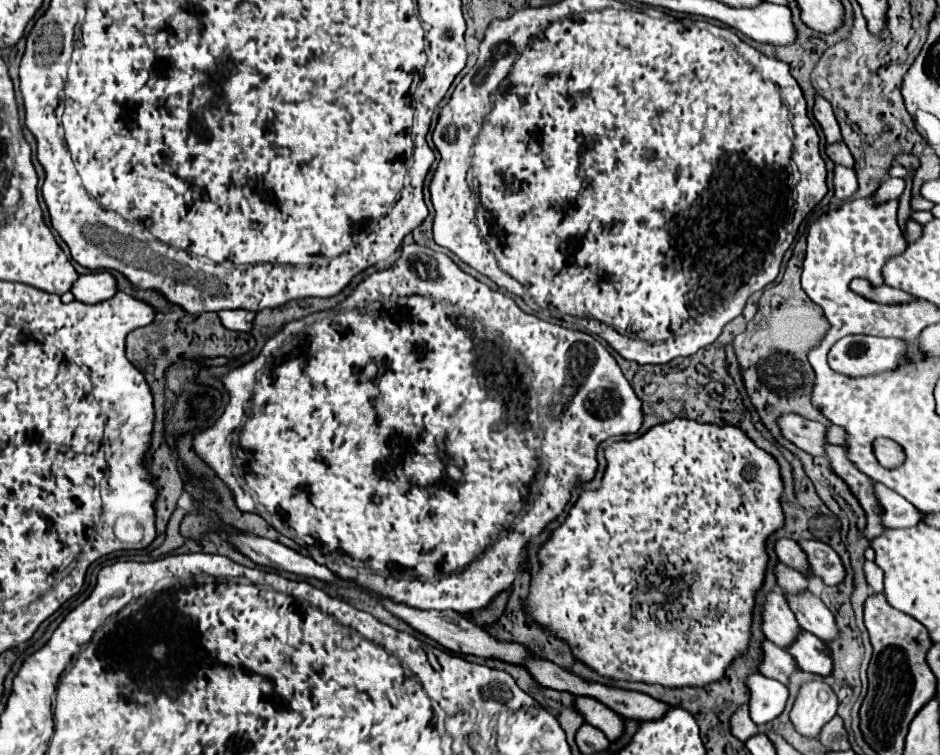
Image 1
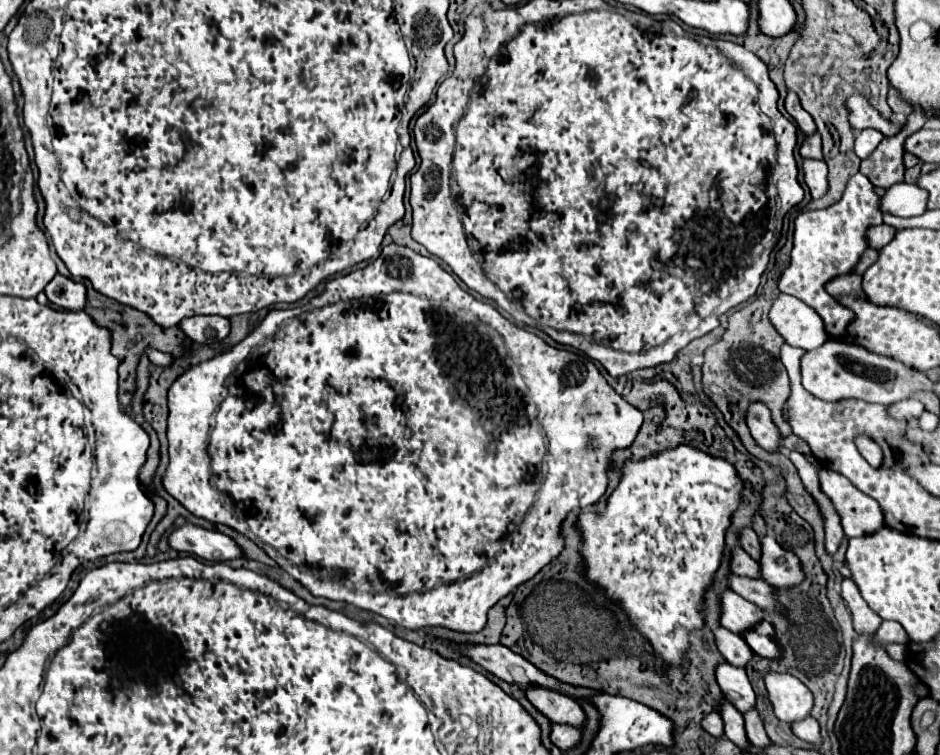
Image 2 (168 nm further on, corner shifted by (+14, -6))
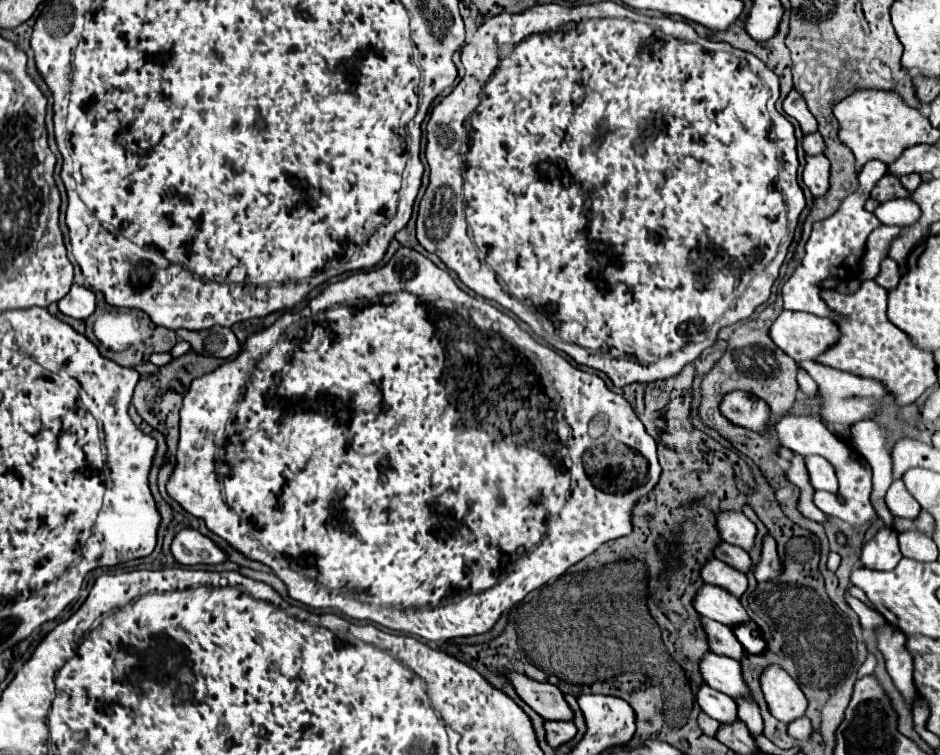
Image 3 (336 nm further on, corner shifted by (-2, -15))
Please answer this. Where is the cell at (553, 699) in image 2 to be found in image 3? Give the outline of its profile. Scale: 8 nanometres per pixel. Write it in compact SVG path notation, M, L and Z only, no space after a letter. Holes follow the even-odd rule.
M504 671L504 673L508 673L516 693L524 699L524 703L528 703L544 721L572 721L574 719L572 707L564 701L564 695L556 685L540 683L514 671Z

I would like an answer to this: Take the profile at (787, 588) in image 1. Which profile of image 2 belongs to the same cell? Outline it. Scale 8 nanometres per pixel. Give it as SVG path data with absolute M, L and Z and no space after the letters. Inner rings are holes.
M736 546L736 548L732 550L730 570L732 570L732 574L738 574L738 576L760 578L760 566L758 566L756 560L752 560L740 546Z

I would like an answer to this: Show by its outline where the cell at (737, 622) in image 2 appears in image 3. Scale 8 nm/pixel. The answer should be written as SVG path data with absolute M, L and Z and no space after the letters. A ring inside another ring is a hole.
M704 585L696 595L694 607L700 615L728 627L738 627L752 621L742 603L732 593L716 585Z

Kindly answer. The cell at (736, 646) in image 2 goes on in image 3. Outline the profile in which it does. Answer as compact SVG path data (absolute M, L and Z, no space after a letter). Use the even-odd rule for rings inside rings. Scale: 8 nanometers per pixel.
M704 619L704 627L708 627L712 653L724 655L724 657L730 657L736 661L740 661L746 655L742 643L736 639L736 635L730 627L724 627L720 623L712 623L710 619Z

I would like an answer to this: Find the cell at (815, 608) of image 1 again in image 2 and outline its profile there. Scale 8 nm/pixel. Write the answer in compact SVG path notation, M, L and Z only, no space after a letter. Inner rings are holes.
M728 574L728 588L736 594L740 594L742 598L758 604L760 608L772 610L774 606L774 588L770 584L766 584L764 580L756 580L756 578L744 578L744 576L736 576L736 574Z

